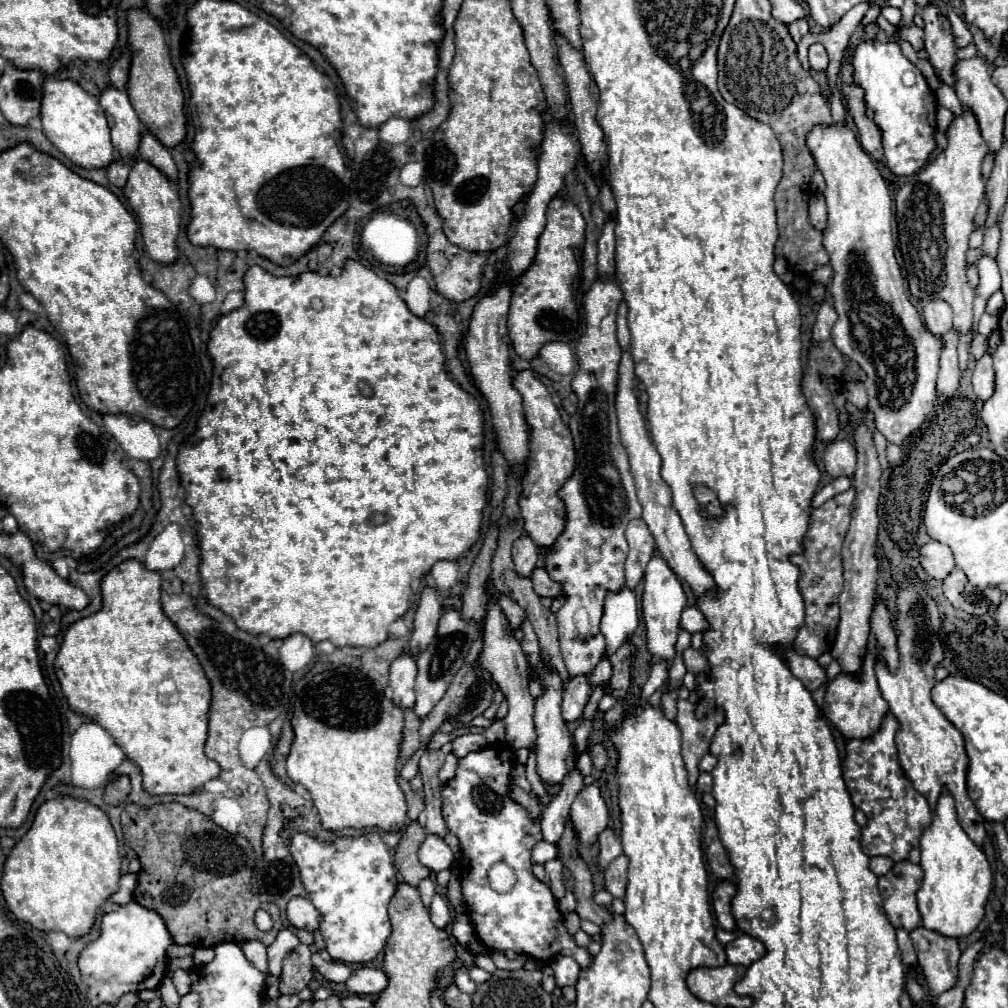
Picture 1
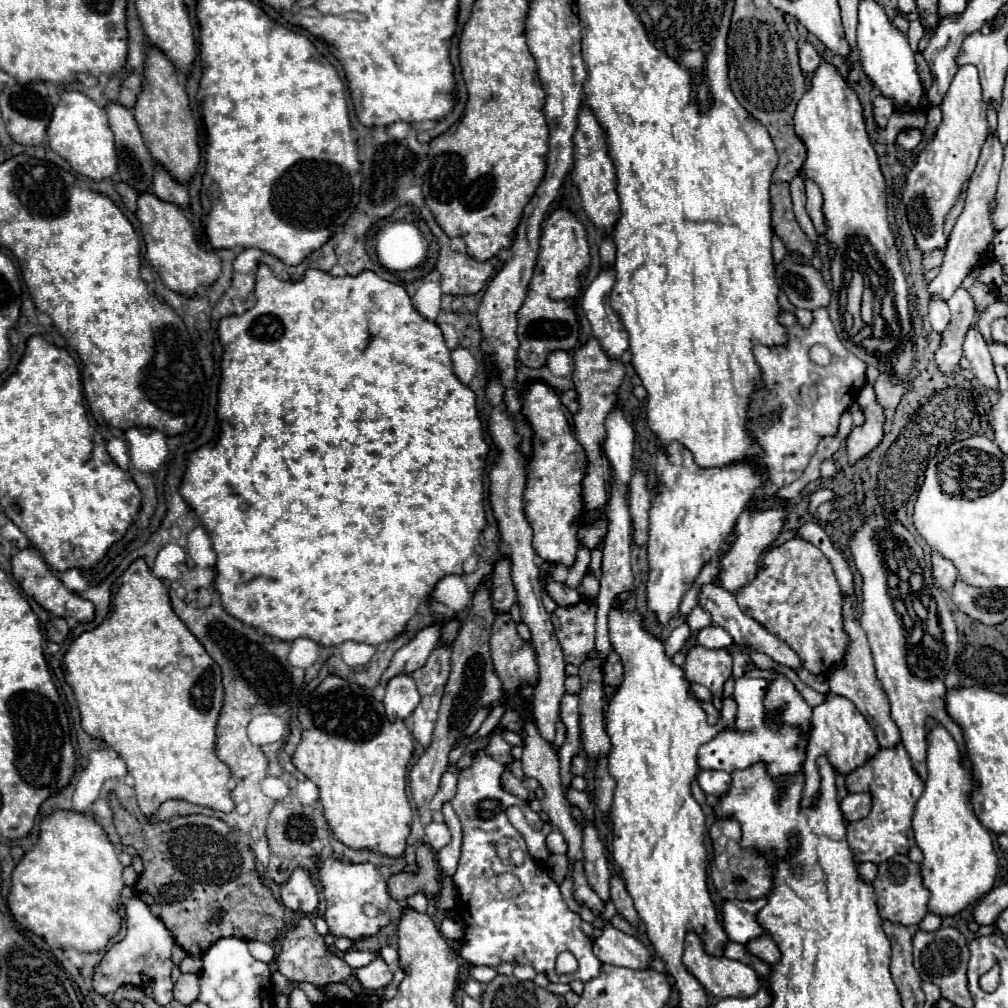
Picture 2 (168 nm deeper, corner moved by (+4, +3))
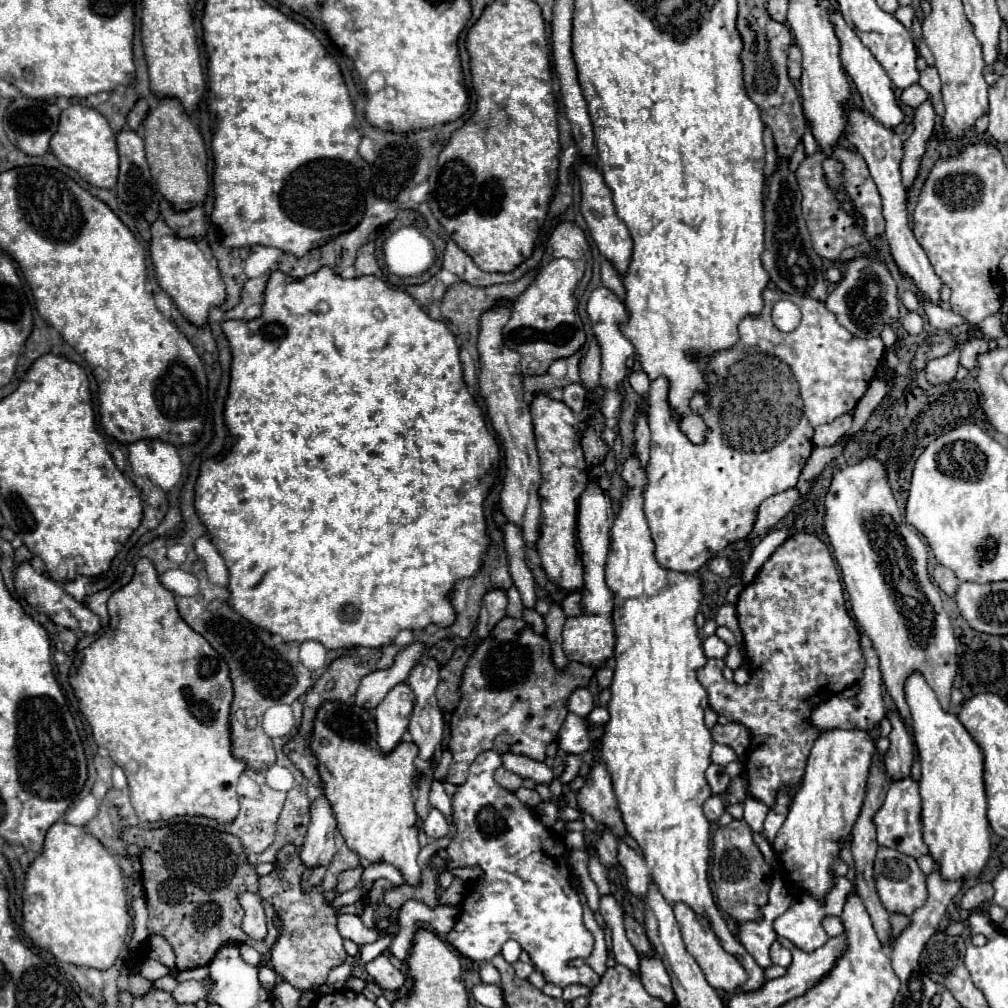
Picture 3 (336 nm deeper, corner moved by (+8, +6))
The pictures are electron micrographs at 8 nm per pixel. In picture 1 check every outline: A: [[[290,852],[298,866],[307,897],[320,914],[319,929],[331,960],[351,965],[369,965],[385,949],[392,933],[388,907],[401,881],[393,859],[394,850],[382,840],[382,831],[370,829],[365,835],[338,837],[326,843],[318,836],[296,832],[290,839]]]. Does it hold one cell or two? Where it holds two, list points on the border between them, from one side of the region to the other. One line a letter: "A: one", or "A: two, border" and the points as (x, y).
A: one

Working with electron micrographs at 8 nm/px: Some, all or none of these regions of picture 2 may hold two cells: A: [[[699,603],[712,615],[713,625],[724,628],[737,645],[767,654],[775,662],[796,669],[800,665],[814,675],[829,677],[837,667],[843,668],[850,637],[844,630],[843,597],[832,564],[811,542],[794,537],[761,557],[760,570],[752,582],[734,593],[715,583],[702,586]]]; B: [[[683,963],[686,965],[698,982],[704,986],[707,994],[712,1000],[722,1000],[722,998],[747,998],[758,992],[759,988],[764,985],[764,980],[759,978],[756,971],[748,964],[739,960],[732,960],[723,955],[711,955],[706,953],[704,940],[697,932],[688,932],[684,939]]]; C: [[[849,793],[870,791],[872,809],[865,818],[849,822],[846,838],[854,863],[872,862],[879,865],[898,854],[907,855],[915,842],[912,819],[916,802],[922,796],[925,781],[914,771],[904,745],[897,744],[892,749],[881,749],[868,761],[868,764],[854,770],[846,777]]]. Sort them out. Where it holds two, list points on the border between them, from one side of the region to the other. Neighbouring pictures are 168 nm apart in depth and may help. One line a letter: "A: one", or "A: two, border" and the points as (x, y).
A: two, border (733, 593), (734, 599), (742, 611), (787, 644), (797, 654), (801, 664)
B: one
C: one

